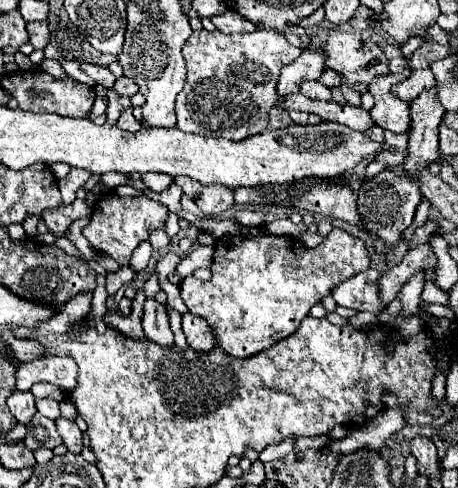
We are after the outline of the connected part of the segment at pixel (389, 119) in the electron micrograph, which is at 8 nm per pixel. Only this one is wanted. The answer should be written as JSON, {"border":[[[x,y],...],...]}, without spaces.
{"border":[[[407,64],[405,73],[378,75],[378,79],[372,79],[372,83],[368,85],[368,91],[376,99],[376,105],[370,111],[370,115],[372,115],[372,119],[376,119],[376,123],[382,129],[388,129],[394,133],[408,133],[410,105],[404,103],[402,99],[398,99],[390,89],[394,83],[400,83],[409,77],[411,72],[412,69]]]}

